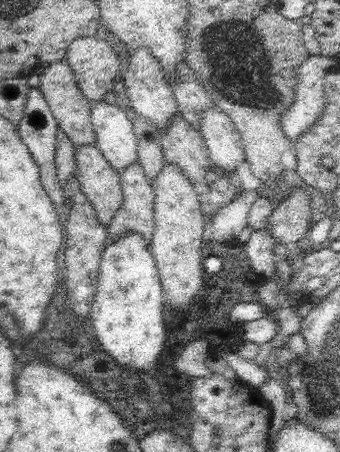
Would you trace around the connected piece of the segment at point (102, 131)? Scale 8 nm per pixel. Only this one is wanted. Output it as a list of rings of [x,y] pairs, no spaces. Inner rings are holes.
[[[104,99],[92,101],[91,121],[97,147],[118,174],[139,160],[137,138],[128,111],[116,104],[109,105]]]

